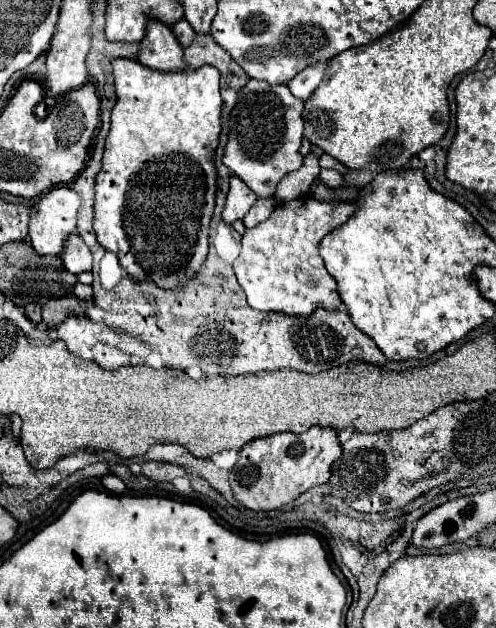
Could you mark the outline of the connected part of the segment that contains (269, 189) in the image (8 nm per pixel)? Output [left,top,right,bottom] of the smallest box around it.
[222,80,304,196]

